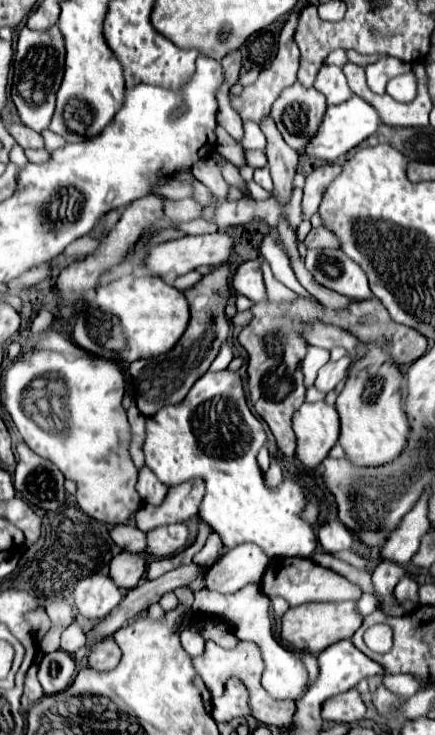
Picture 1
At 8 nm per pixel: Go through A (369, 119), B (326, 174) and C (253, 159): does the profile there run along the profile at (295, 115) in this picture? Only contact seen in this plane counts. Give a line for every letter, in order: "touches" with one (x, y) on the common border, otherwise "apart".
A: touches (315, 132)
B: apart
C: apart

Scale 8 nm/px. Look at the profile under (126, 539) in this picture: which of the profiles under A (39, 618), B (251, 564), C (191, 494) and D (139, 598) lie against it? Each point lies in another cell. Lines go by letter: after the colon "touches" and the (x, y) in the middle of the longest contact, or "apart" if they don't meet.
A: apart
B: apart
C: touches (138, 528)
D: apart

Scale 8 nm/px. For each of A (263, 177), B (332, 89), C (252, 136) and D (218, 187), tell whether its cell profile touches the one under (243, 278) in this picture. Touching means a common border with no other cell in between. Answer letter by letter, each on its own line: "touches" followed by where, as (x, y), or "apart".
A: apart
B: apart
C: apart
D: apart

